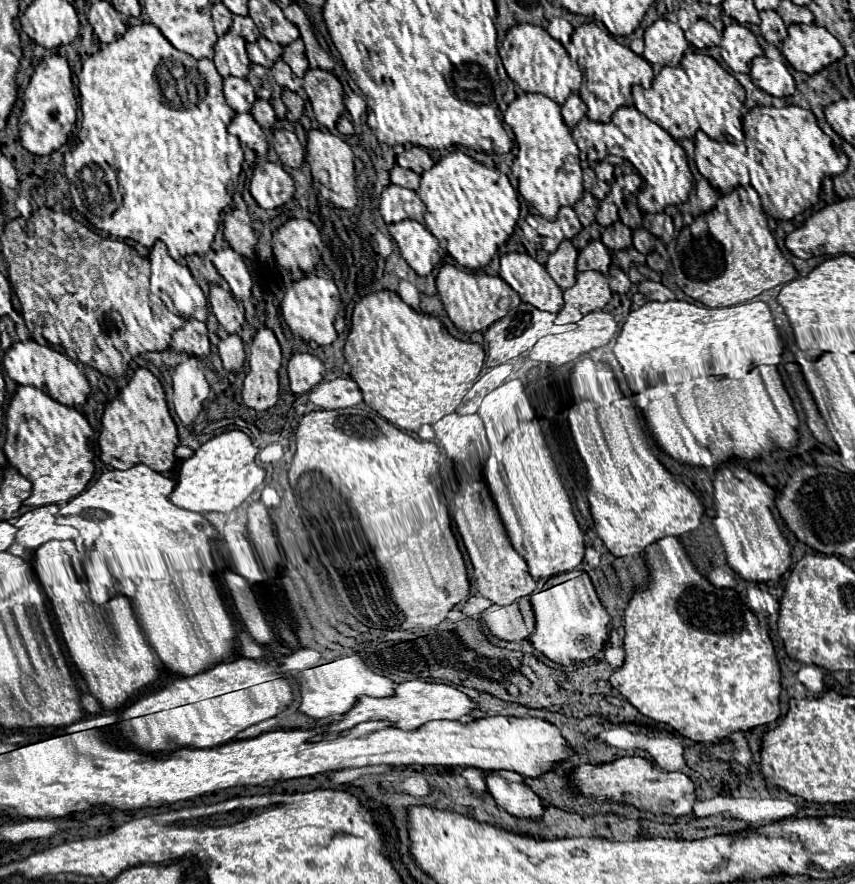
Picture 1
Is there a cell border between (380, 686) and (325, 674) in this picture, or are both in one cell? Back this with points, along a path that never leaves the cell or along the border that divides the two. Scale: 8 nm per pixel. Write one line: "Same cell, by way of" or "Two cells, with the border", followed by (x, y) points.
Same cell, by way of (361, 683)

